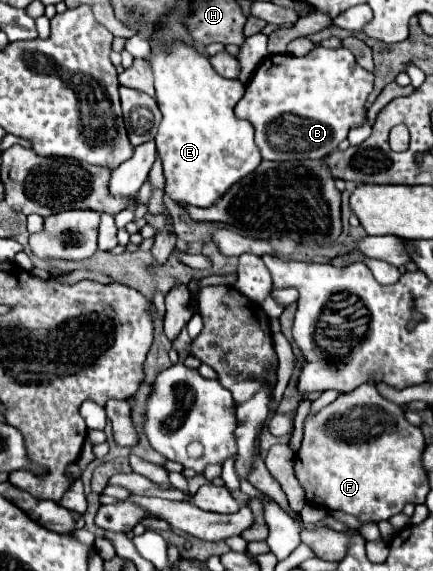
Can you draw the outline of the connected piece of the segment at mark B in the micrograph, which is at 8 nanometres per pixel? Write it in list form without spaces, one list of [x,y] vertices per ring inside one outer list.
[[[315,47],[305,57],[269,55],[249,79],[235,113],[255,127],[255,143],[263,159],[323,159],[347,139],[353,127],[365,123],[365,101],[371,91],[373,73],[357,65],[349,49]]]

